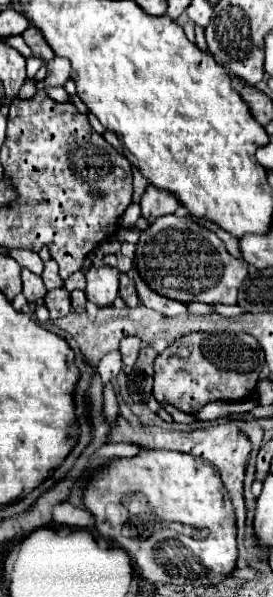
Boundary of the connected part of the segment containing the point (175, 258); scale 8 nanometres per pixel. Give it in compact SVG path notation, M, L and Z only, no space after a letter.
M164 215L140 233L134 261L140 277L152 291L180 303L210 299L200 303L236 305L234 299L238 297L244 277L248 275L248 265L230 255L216 233L178 215Z

